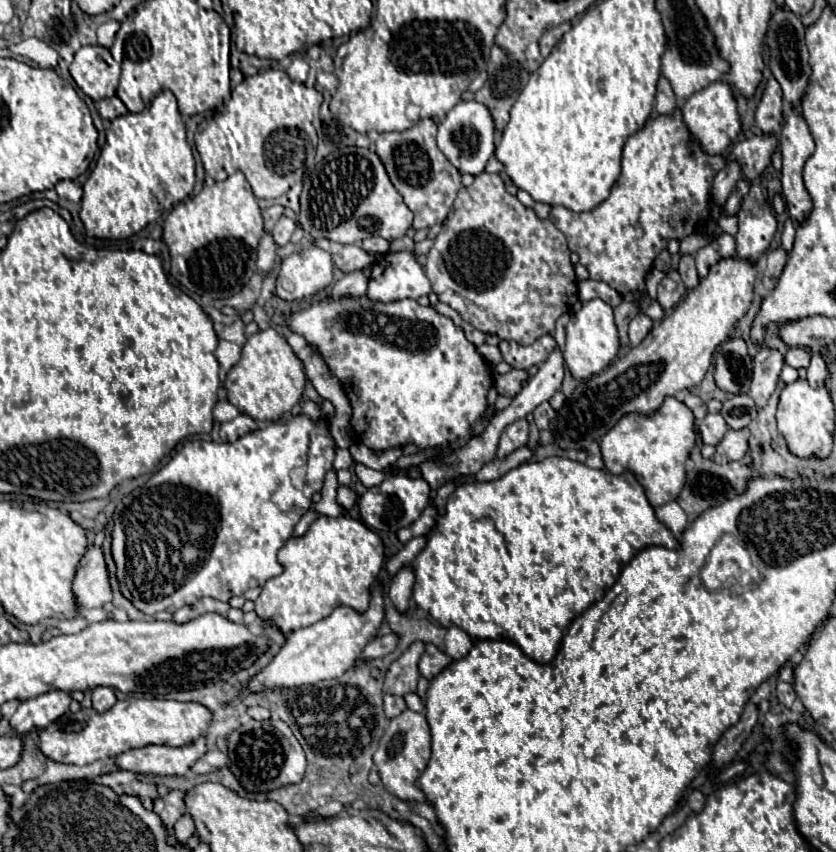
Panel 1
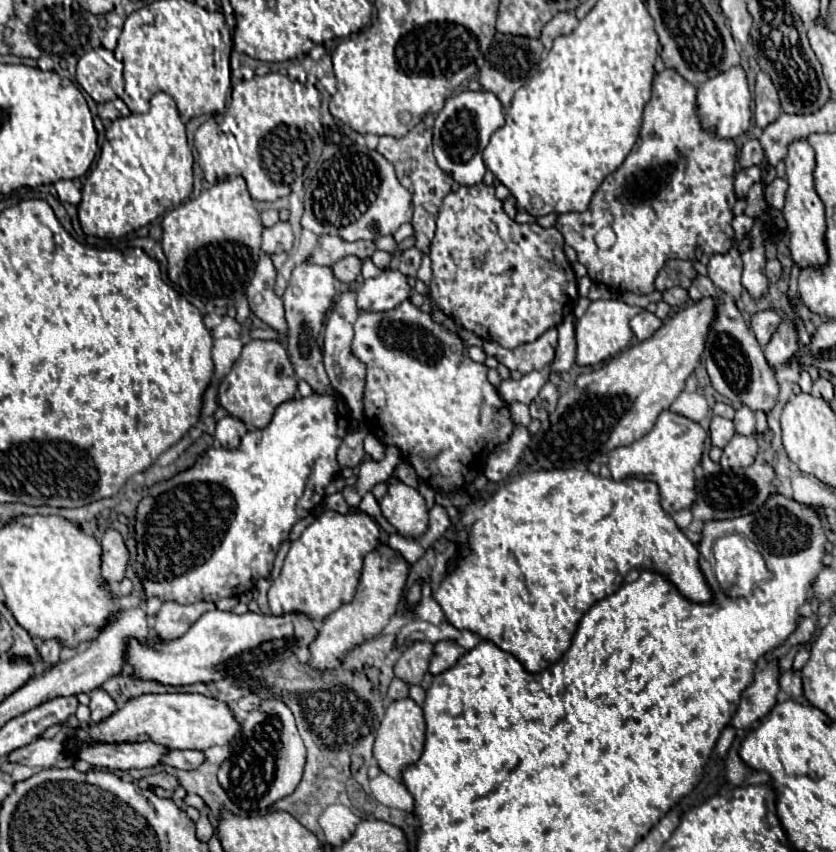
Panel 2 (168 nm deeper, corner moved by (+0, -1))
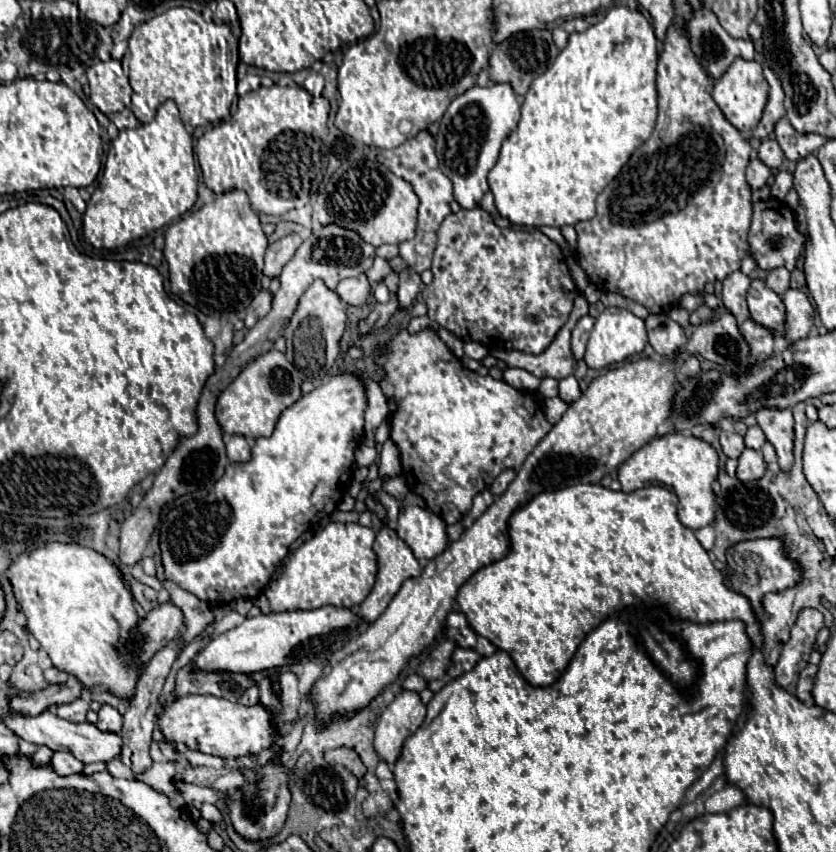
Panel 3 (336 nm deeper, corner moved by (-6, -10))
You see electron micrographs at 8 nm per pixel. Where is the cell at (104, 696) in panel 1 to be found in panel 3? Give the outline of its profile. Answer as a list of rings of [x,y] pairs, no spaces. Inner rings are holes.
[[[101,705],[101,709],[99,709],[99,721],[95,723],[101,731],[121,733],[121,723],[123,723],[123,717],[121,717],[121,713],[115,707]]]

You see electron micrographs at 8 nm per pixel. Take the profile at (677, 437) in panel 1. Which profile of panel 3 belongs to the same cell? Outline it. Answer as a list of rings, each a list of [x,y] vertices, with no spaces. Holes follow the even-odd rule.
[[[667,433],[655,437],[645,447],[635,451],[621,467],[619,467],[619,483],[621,491],[631,493],[635,489],[647,485],[665,485],[679,497],[677,515],[679,521],[689,529],[705,527],[713,521],[715,513],[715,495],[711,483],[717,479],[719,457],[717,451],[703,439],[697,439],[687,433]]]

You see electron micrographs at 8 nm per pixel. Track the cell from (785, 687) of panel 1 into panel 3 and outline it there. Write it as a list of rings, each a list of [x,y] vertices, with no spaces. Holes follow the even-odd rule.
[[[807,665],[801,675],[799,675],[799,683],[797,683],[797,691],[795,697],[799,701],[803,701],[805,705],[813,705],[813,697],[811,697],[811,689],[813,689],[813,677],[817,673],[815,665]]]

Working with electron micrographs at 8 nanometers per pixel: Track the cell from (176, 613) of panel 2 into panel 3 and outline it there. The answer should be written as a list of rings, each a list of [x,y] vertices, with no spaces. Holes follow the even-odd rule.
[[[179,633],[169,645],[165,645],[163,649],[159,649],[153,659],[143,667],[141,675],[139,675],[139,681],[137,681],[137,687],[135,687],[135,695],[131,699],[131,705],[127,709],[127,713],[123,715],[123,731],[121,731],[121,737],[123,737],[123,753],[121,753],[121,761],[123,765],[127,765],[133,773],[143,773],[151,767],[151,757],[149,757],[149,747],[151,747],[151,741],[153,741],[153,729],[155,729],[155,717],[157,717],[157,709],[159,709],[159,695],[163,691],[163,685],[165,685],[165,679],[171,671],[171,665],[175,663],[179,651],[177,647],[181,645],[181,639],[183,635]]]

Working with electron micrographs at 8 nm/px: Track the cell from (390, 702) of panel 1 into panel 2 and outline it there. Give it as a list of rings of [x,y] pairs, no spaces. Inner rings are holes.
[[[393,678],[387,696],[389,696],[389,700],[401,700],[401,698],[407,698],[407,696],[409,696],[409,686],[407,686],[407,682],[403,682],[401,678]]]

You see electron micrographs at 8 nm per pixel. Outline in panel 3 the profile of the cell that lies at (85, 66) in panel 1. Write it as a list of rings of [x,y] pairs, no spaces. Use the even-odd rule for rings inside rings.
[[[99,62],[87,69],[87,97],[105,115],[123,111],[131,104],[133,90],[121,62]]]

